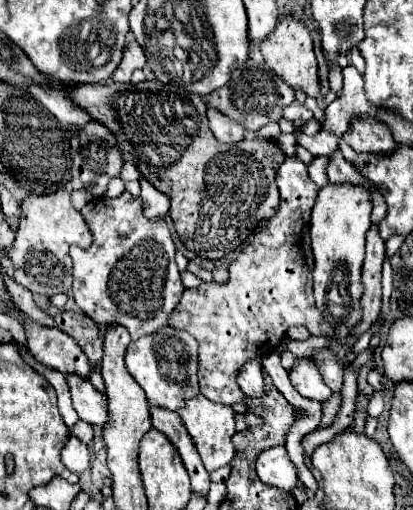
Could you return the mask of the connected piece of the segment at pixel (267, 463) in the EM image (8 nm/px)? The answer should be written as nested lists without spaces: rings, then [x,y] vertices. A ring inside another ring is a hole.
[[[274,447],[270,451],[262,451],[256,461],[258,477],[272,487],[278,487],[286,493],[292,493],[292,489],[300,487],[296,477],[296,467],[290,461],[286,447]]]

